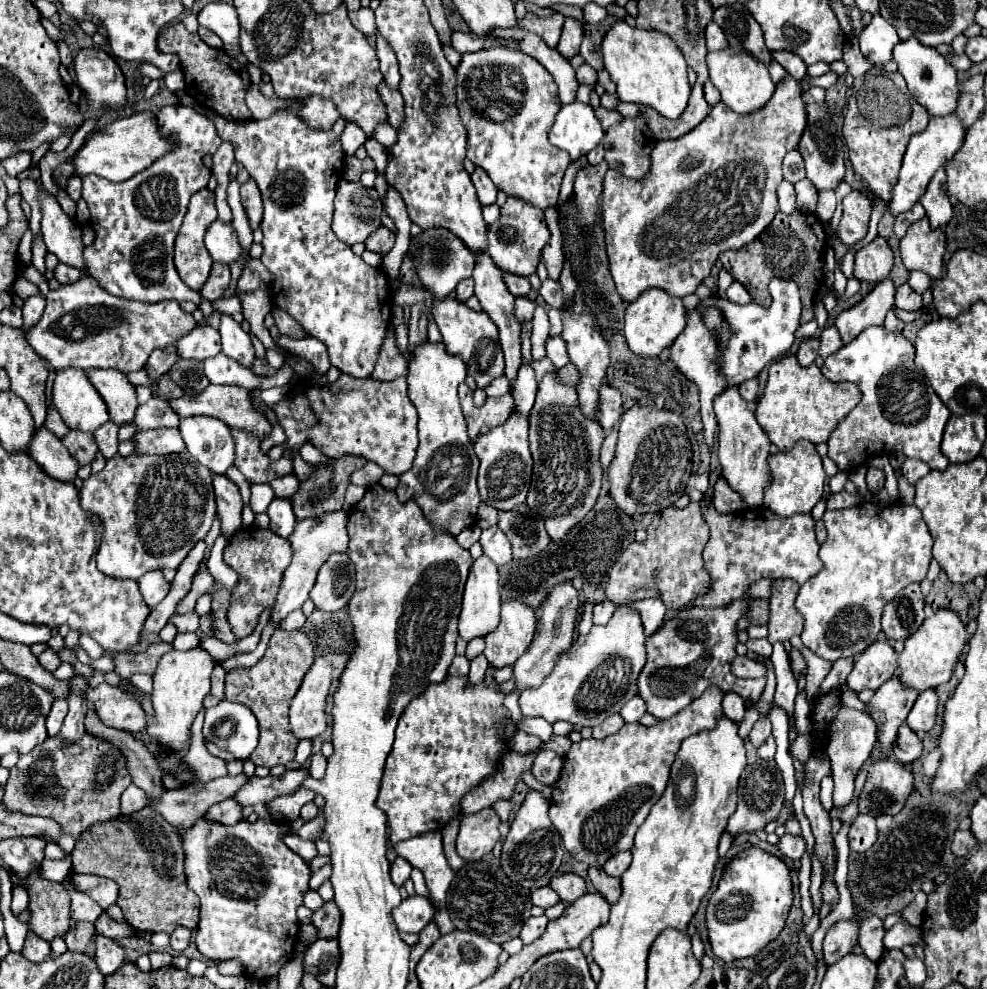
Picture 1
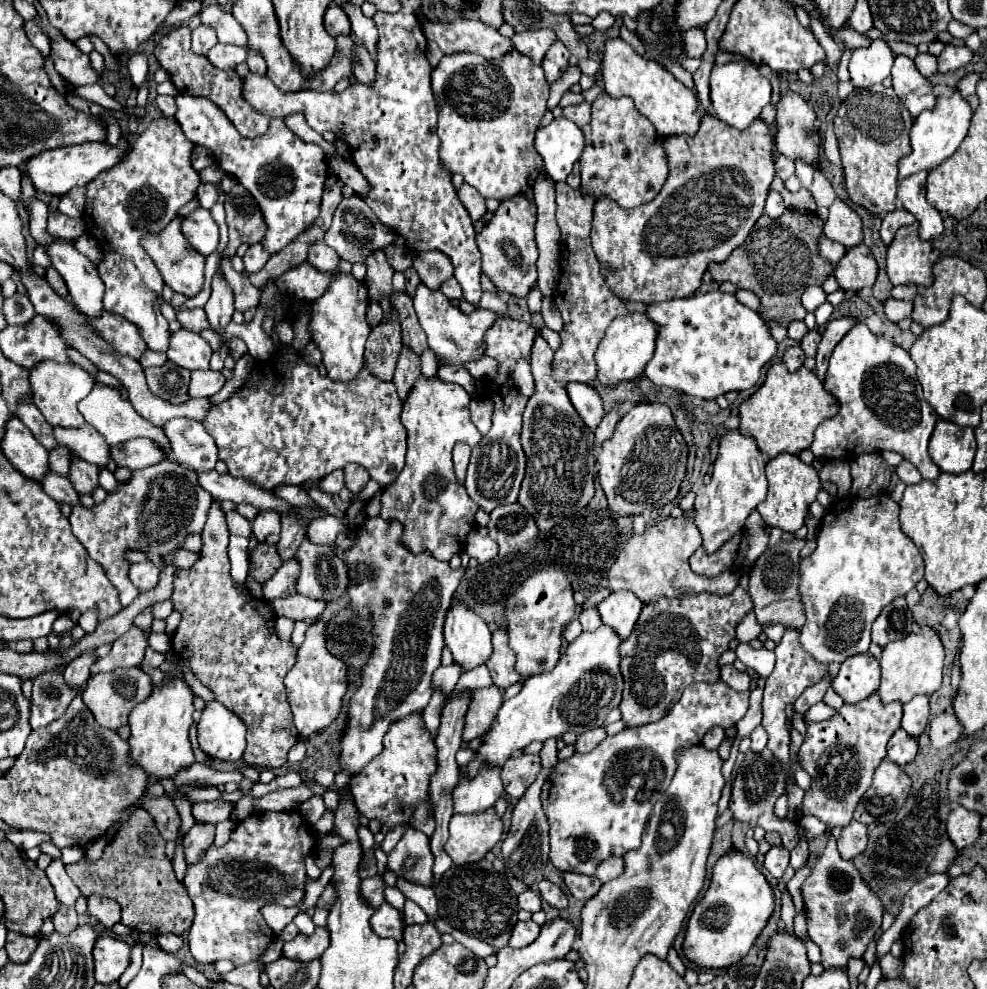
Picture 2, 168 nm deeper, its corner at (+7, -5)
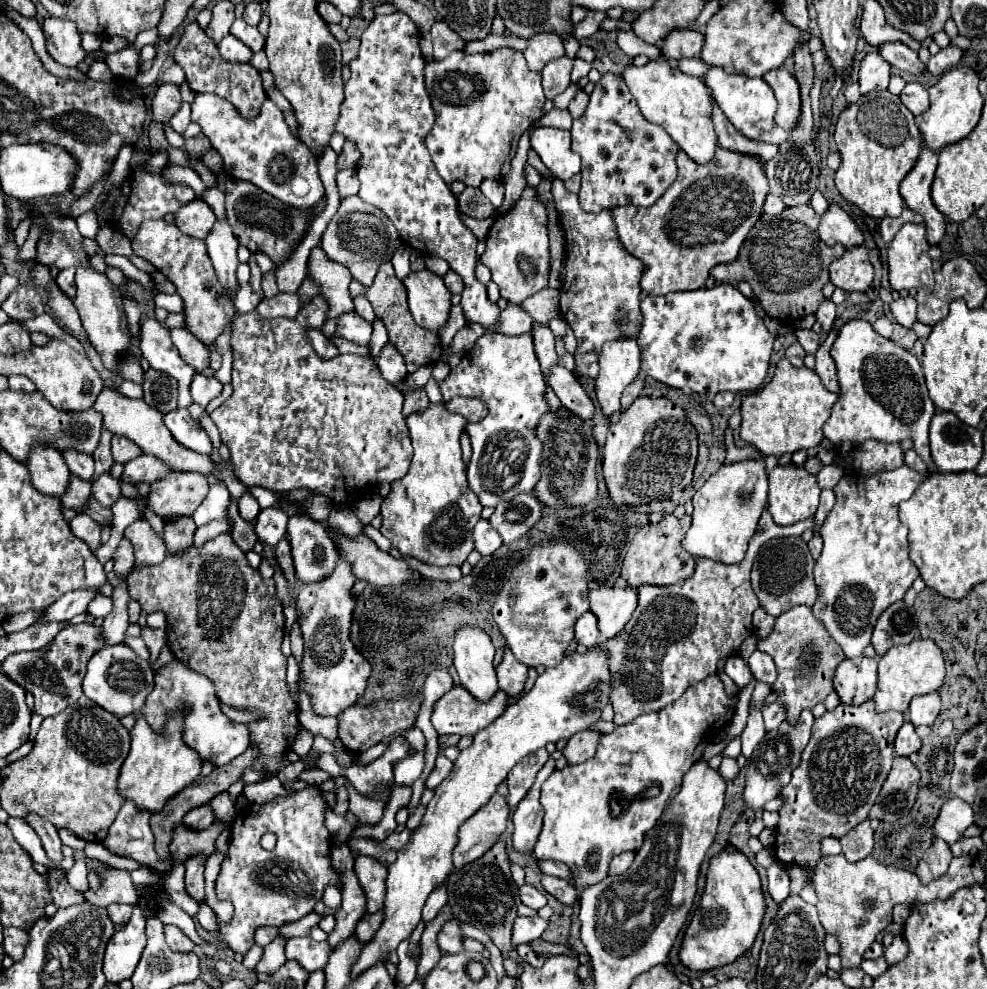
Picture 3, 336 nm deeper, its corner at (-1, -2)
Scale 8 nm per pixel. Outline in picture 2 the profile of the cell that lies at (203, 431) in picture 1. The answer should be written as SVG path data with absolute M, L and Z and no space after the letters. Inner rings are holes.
M174 418L164 424L164 434L170 440L172 458L176 462L194 472L214 470L218 462L218 450L204 424L188 418Z

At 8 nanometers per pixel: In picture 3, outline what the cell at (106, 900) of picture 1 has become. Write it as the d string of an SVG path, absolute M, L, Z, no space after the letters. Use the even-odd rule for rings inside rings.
M112 903L112 905L108 907L108 915L110 915L110 919L112 919L116 925L124 925L124 923L128 923L128 919L130 919L130 915L132 915L132 909L134 909L134 905Z

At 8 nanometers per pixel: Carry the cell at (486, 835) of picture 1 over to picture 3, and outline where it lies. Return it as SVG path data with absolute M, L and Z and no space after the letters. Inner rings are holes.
M494 793L492 799L480 807L458 831L458 845L454 849L454 867L460 869L470 861L482 857L502 835L508 823L510 807L500 793Z

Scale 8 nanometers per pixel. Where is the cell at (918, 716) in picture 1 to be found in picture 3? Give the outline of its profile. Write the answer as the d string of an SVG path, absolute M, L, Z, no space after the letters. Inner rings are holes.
M928 693L914 697L910 703L910 721L914 727L918 725L932 725L940 713L940 697L938 693Z

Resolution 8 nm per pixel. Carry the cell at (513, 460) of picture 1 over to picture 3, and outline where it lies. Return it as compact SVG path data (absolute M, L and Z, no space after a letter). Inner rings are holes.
M486 333L482 335L474 347L462 357L460 365L450 371L450 375L440 383L440 391L444 402L454 397L478 397L482 399L490 413L478 421L468 423L466 433L472 445L472 457L468 465L468 485L478 495L484 507L496 507L500 501L508 501L518 493L528 493L540 481L540 463L542 463L542 443L536 437L538 421L544 413L548 413L546 403L546 379L542 375L540 363L534 353L532 335L502 335L502 333Z

